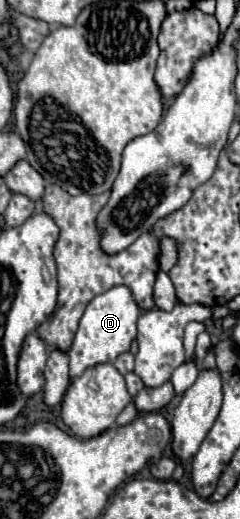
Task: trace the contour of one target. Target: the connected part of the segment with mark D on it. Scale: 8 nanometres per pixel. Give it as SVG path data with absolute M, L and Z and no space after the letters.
M118 285L112 287L100 295L96 295L82 319L80 319L80 327L76 331L74 343L68 349L68 357L70 357L70 377L80 377L84 373L86 367L98 365L98 363L112 363L114 357L118 357L120 353L130 349L130 341L136 339L136 321L140 317L140 309L134 303L128 287Z

